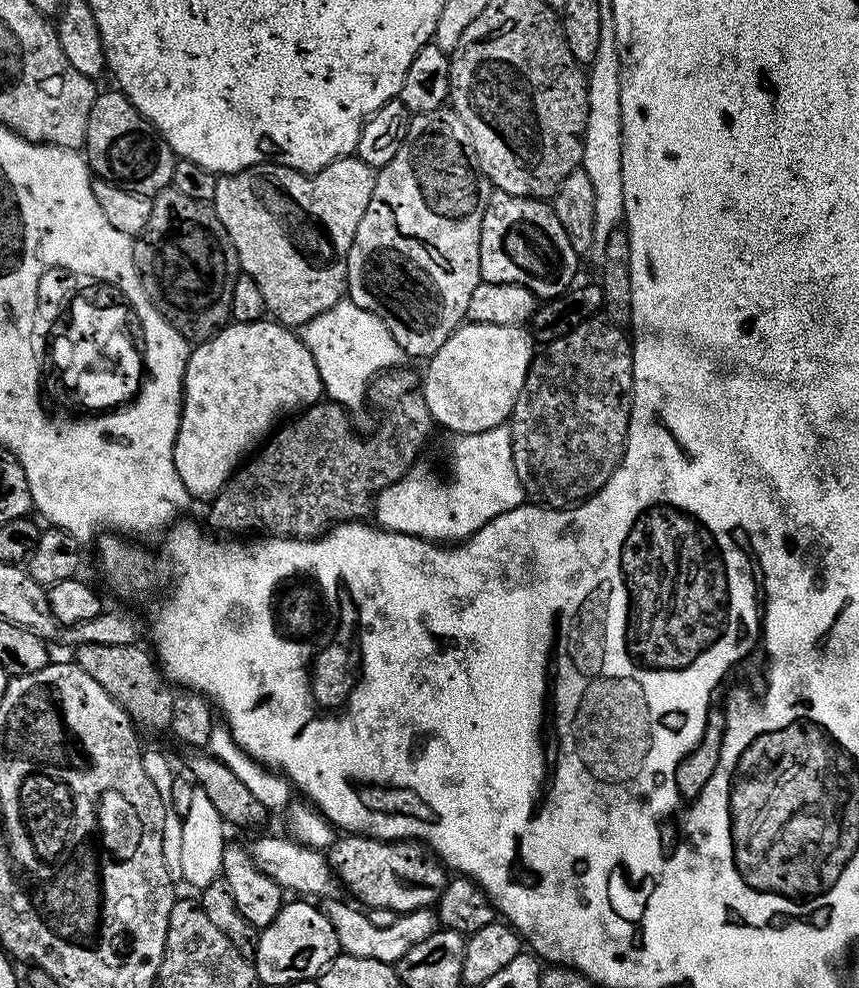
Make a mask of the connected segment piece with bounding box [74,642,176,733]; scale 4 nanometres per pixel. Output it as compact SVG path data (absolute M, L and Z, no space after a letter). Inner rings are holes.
M99 642L77 644L74 648L74 663L86 670L86 674L90 674L90 678L94 678L94 682L98 682L98 686L102 686L106 694L110 694L110 698L120 703L137 729L167 733L170 729L170 718L174 714L174 688L166 679L155 655L149 649L147 652L140 647L130 644L101 646Z

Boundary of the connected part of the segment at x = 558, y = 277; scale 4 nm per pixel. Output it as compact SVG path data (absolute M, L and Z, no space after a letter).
M499 190L489 195L480 235L481 280L526 286L526 290L533 292L541 301L552 300L577 283L576 271L580 268L581 257L574 246L570 246L570 238L566 238L566 230L562 230L562 222L558 222L555 211L546 205L544 200L531 200Z

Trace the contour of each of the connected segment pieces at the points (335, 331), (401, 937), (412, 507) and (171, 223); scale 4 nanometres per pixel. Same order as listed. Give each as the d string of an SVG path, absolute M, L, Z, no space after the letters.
M347 298L340 300L330 310L318 314L308 324L303 325L302 339L306 350L314 354L314 362L318 366L318 374L322 378L324 396L331 403L339 404L345 410L360 408L368 400L368 385L376 379L382 372L387 372L389 368L395 368L405 363L404 351L394 342L394 334L386 330L386 322L358 306L353 300Z
M332 900L326 905L330 922L336 928L340 952L345 956L374 958L378 962L395 965L396 961L402 958L402 954L406 954L406 950L410 950L410 946L418 946L418 942L422 942L422 938L430 938L430 934L437 931L438 928L438 917L435 911L426 908L397 915L396 921L390 926L373 926L367 911L353 906L351 903L348 904L339 904L338 901Z
M507 426L481 432L465 432L453 440L456 441L452 444L452 480L443 480L428 468L413 466L400 480L395 480L376 493L374 520L379 527L387 528L390 532L420 536L433 542L459 542L486 526L486 522L498 518L498 514L514 510L525 503L526 493L522 482L518 482L518 470L514 470L512 435Z
M169 186L156 196L151 197L152 209L150 222L146 222L143 232L133 243L134 266L140 275L142 286L150 298L150 302L182 334L189 342L208 340L228 327L232 320L231 299L234 284L241 274L240 259L230 242L230 234L226 234L226 226L218 218L216 209L211 203L195 201L189 195Z

